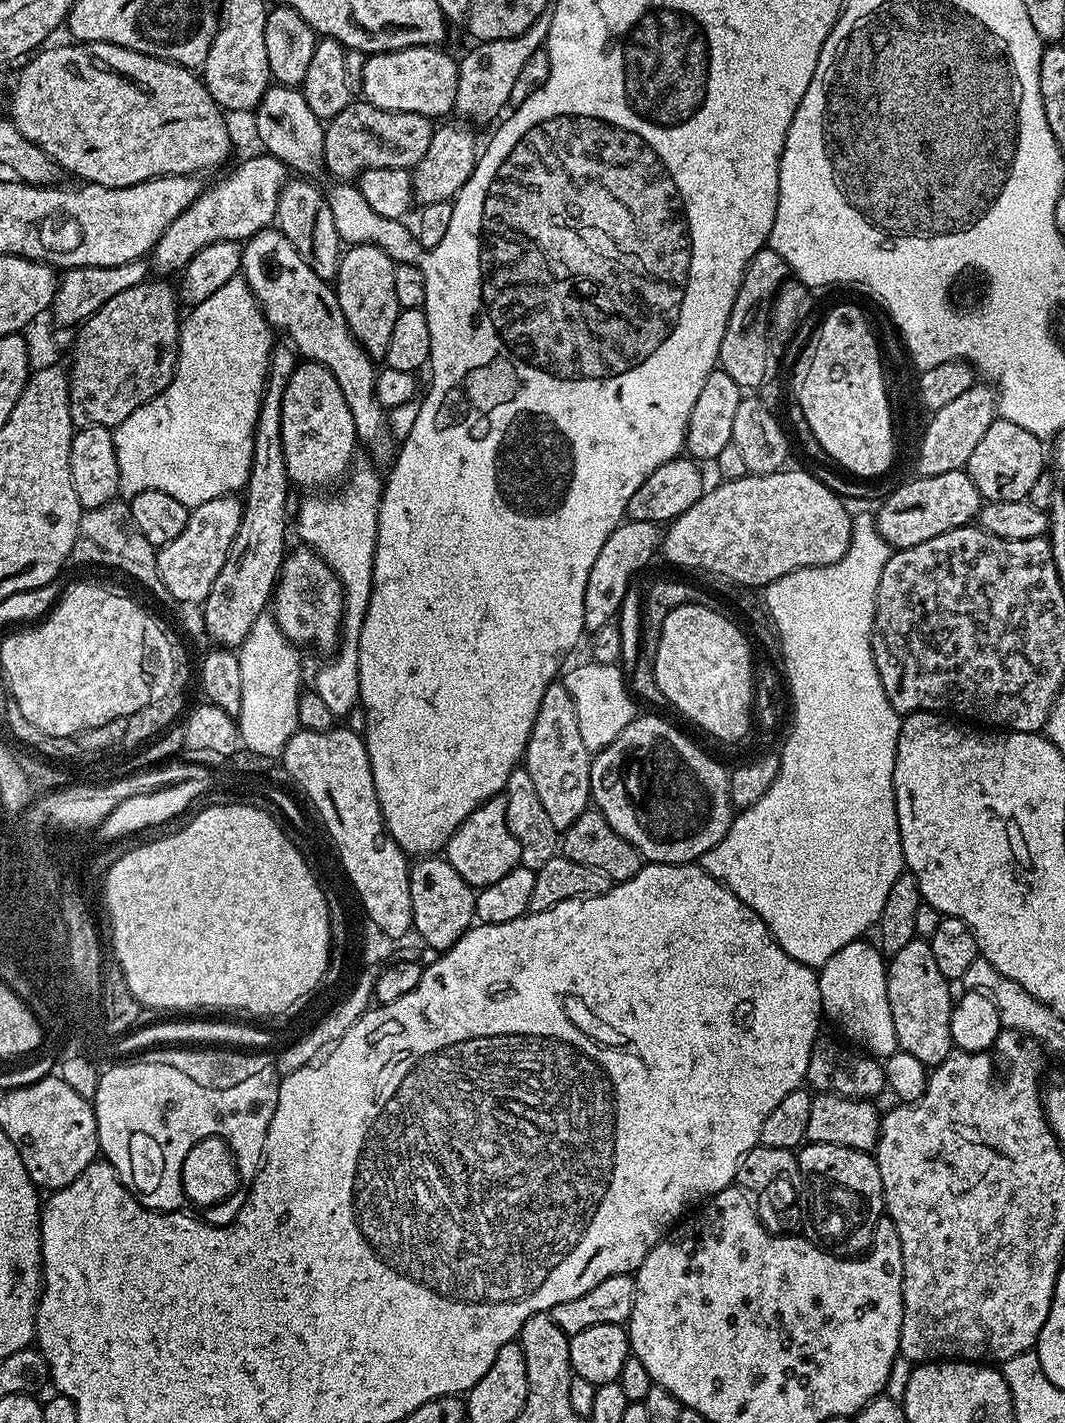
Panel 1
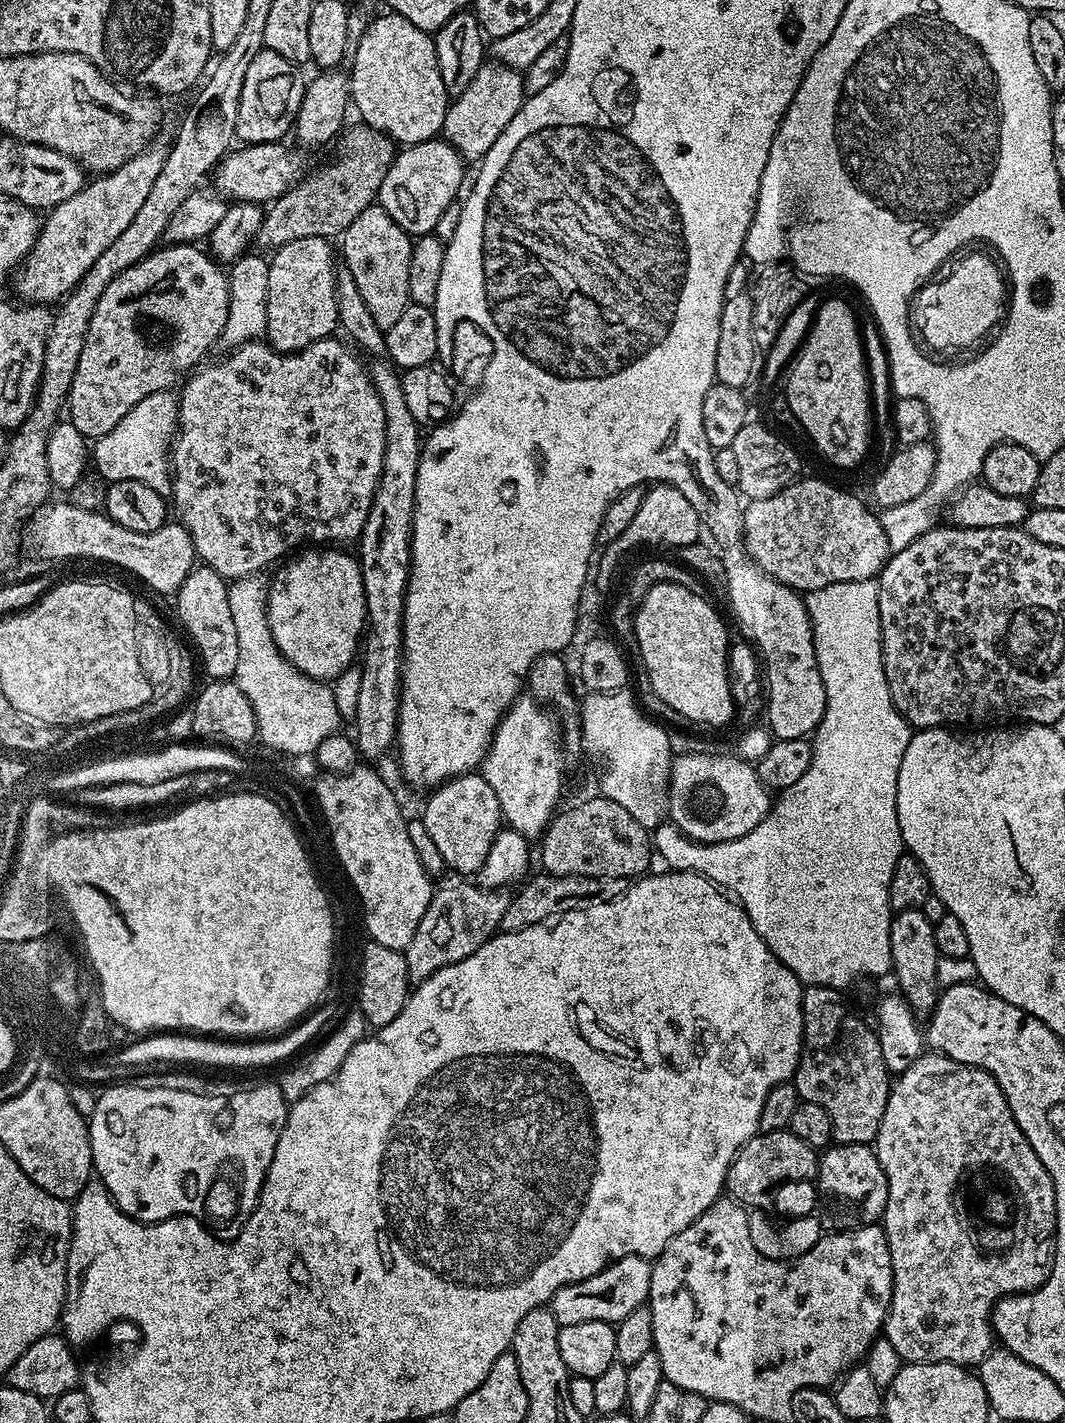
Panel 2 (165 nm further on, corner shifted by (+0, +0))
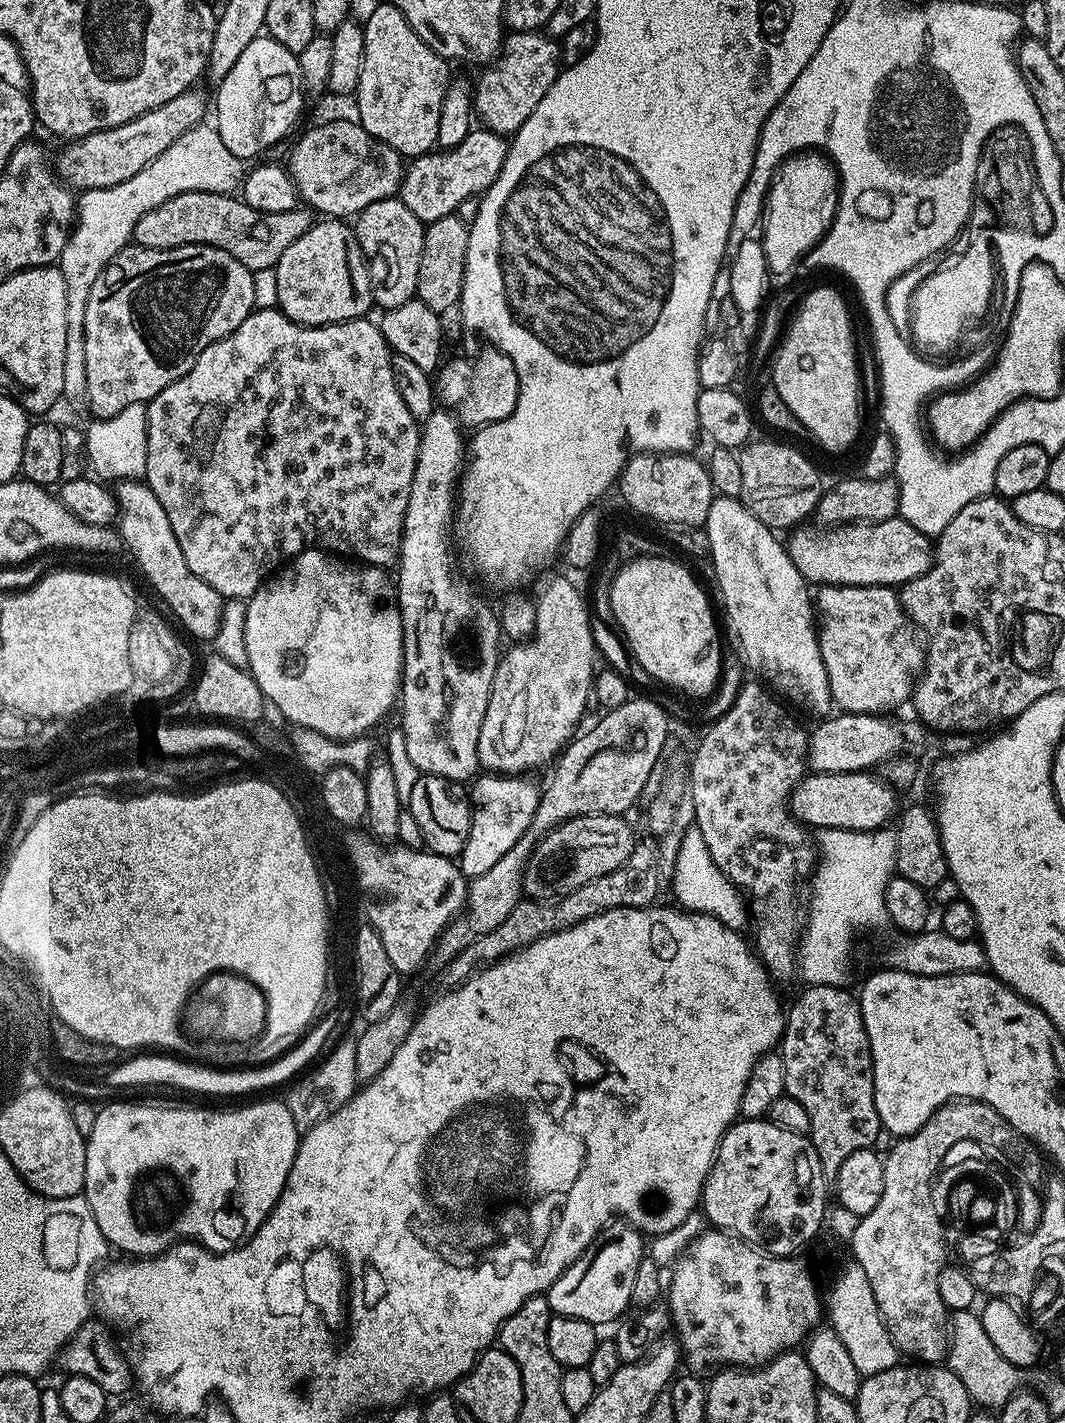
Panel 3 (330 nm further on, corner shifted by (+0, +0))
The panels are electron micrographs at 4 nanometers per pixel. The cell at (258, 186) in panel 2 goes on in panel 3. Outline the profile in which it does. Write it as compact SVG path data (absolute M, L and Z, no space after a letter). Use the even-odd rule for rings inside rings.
M355 119L328 120L301 134L300 141L292 148L292 157L286 160L286 167L292 175L292 181L296 183L297 197L313 213L321 212L319 215L324 218L355 218L363 208L370 206L370 202L385 200L399 193L406 160L399 152L386 146L386 142L371 136Z

